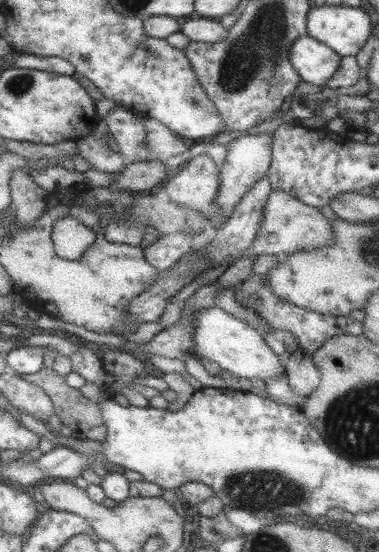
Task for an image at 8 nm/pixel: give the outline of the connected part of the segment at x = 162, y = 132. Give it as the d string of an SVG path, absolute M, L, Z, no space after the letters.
M145 117L149 129L149 148L158 160L167 162L171 156L189 153L192 141L173 132L164 122Z

